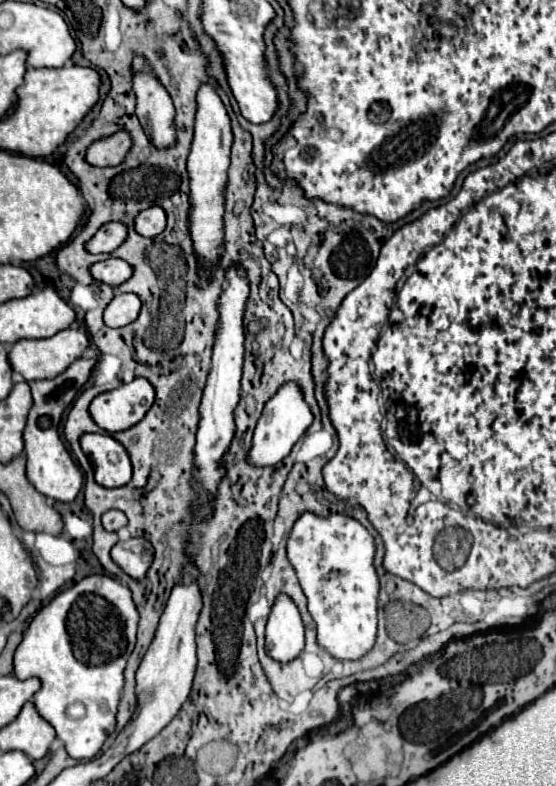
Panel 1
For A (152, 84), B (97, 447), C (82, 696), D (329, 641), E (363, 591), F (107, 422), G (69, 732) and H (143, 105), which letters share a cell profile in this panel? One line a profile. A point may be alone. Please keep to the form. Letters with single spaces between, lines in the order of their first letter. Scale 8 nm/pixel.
A H
B
C G
D E
F

